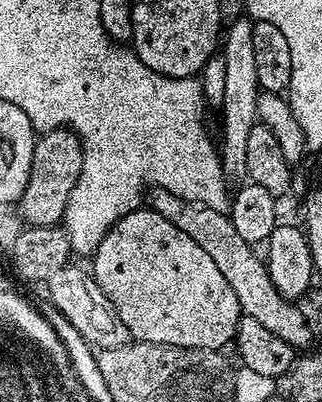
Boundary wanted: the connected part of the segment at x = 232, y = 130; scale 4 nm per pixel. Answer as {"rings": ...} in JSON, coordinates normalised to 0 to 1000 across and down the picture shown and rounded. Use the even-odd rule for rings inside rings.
{"rings":[[[770,42],[733,47],[708,60],[705,75],[693,87],[693,104],[683,109],[680,132],[693,142],[693,174],[705,184],[693,192],[693,251],[680,269],[686,284],[686,346],[680,336],[680,383],[686,388],[686,418],[699,428],[702,448],[758,448],[767,420],[767,341],[780,321],[804,303],[798,291],[798,241],[804,234],[804,192],[792,184],[792,129],[780,82],[786,80],[789,50]]]}

